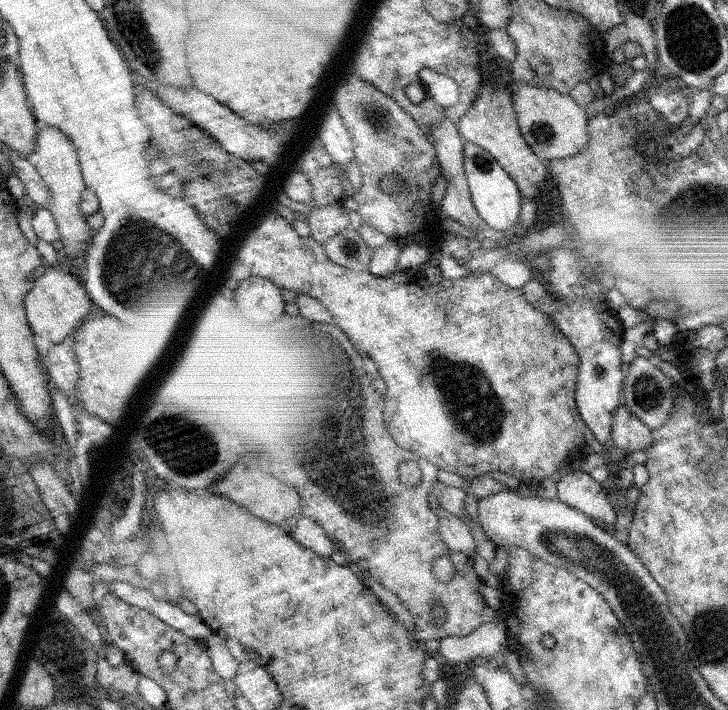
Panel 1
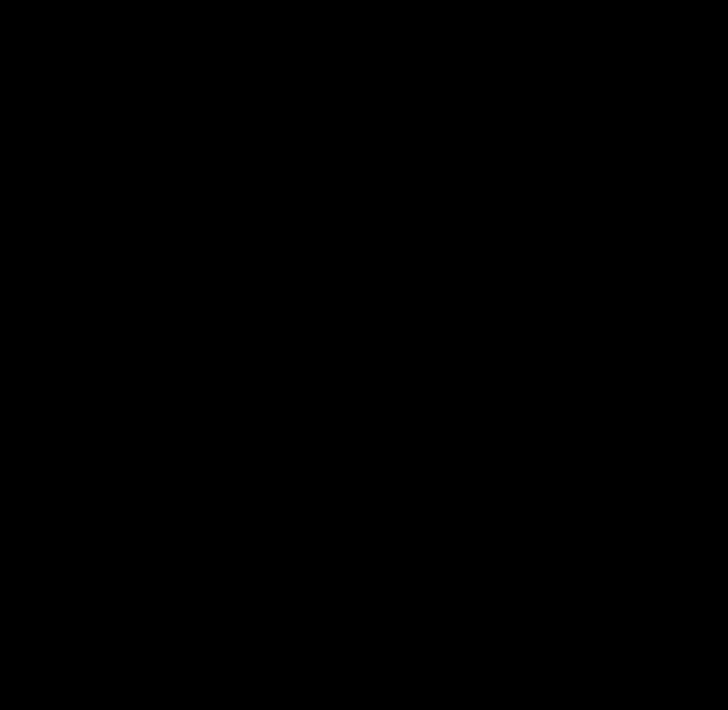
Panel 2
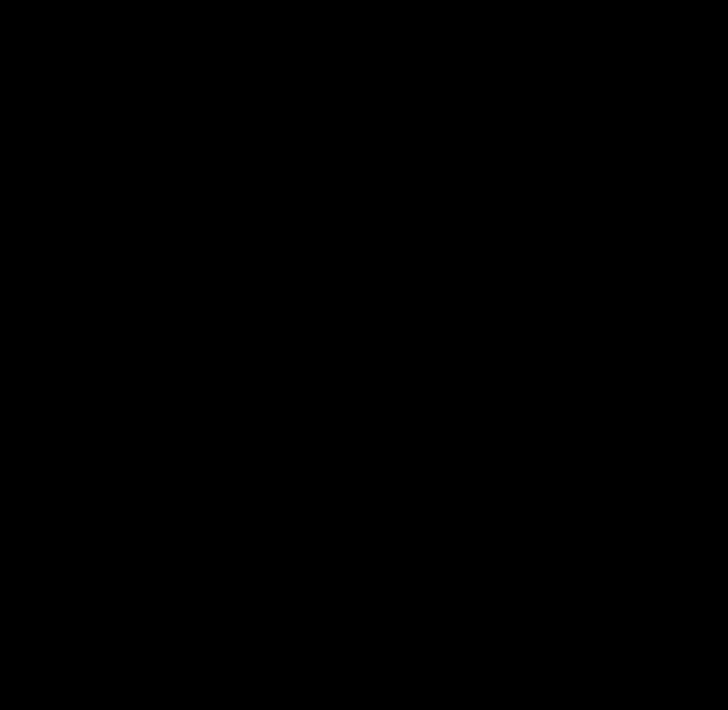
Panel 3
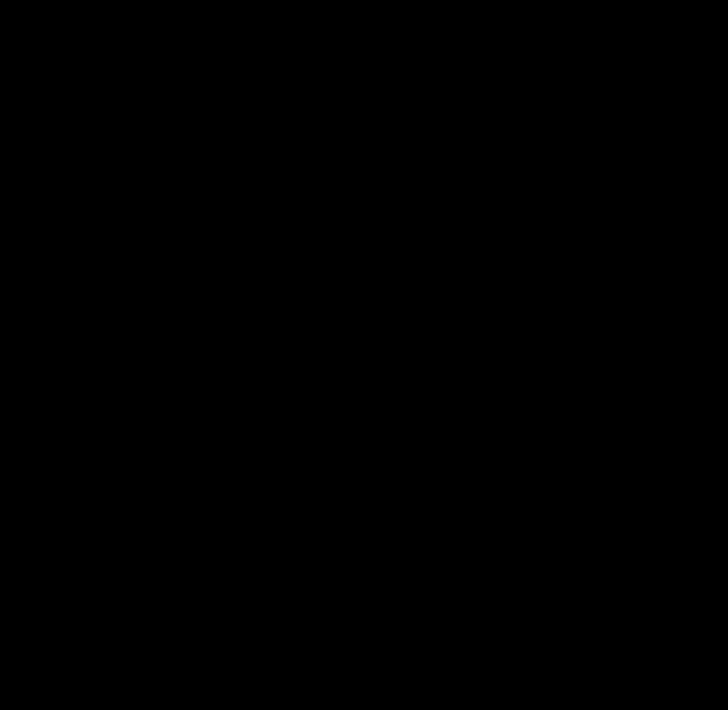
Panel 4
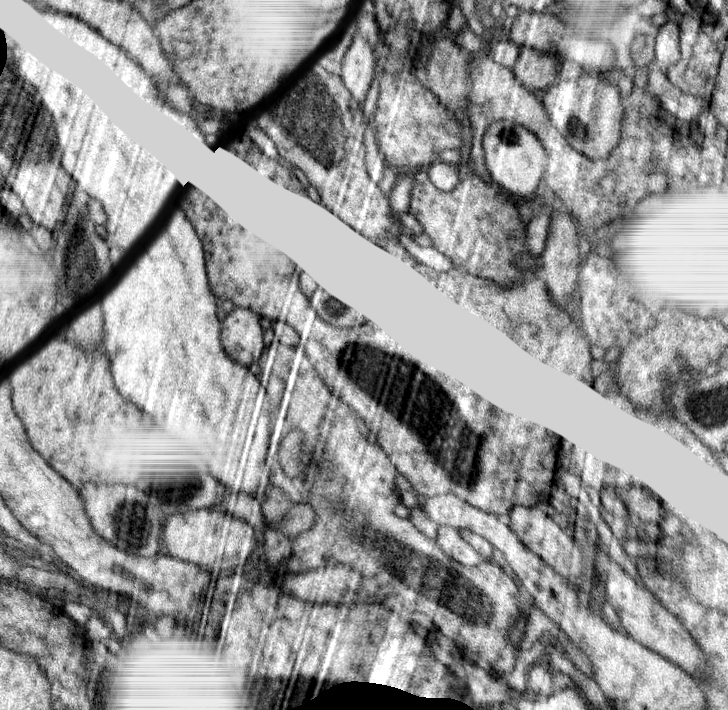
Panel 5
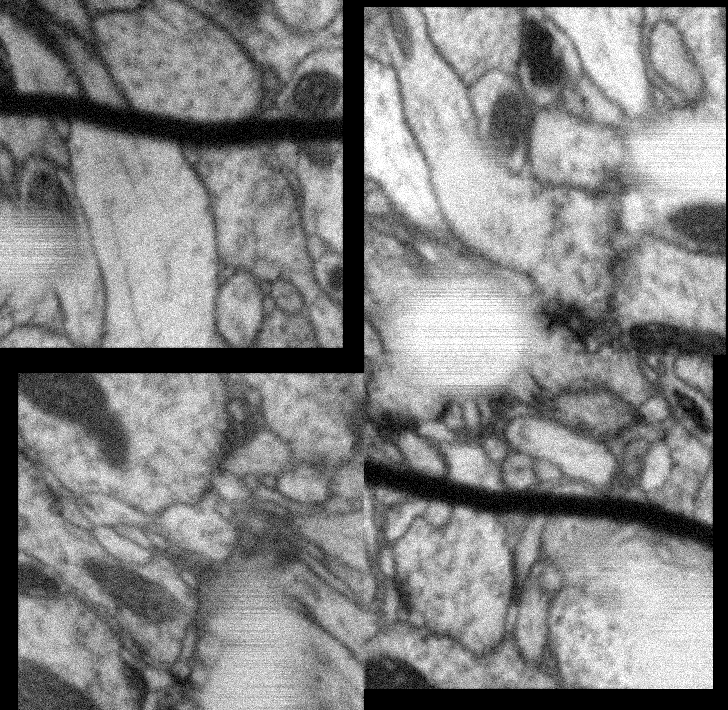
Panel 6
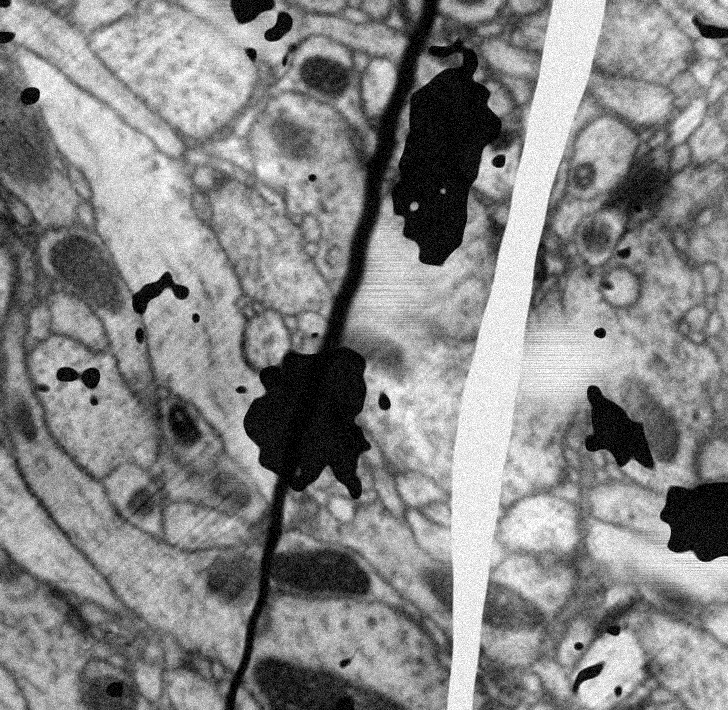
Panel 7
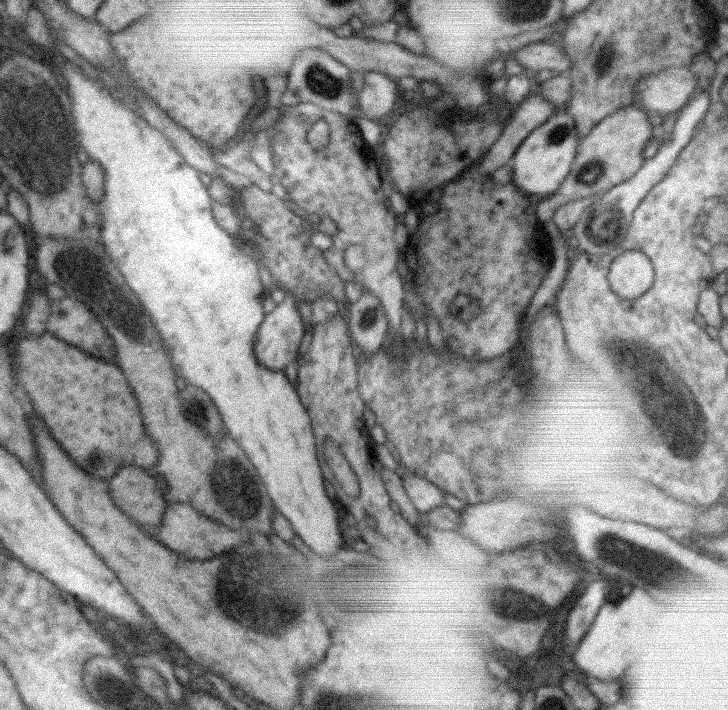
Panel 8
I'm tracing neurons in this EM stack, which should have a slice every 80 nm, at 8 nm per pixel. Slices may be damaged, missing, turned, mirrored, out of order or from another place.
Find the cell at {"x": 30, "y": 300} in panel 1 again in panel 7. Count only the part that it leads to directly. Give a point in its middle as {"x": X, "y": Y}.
{"x": 71, "y": 318}

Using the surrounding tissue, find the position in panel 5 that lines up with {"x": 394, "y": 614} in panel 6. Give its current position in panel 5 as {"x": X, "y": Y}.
{"x": 417, "y": 261}

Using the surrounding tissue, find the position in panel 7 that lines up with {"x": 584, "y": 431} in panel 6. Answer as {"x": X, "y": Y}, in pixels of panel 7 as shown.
{"x": 620, "y": 64}

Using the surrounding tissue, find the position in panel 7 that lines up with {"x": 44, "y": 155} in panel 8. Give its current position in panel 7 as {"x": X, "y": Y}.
{"x": 29, "y": 156}

